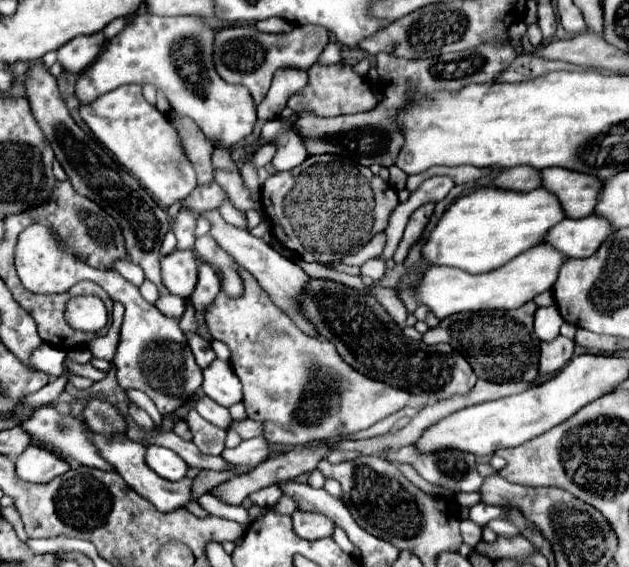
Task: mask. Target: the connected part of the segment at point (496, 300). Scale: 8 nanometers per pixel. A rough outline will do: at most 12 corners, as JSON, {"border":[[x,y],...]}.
{"border":[[535,245],[471,275],[429,267],[419,305],[453,313],[519,309],[549,291],[565,255]]}

